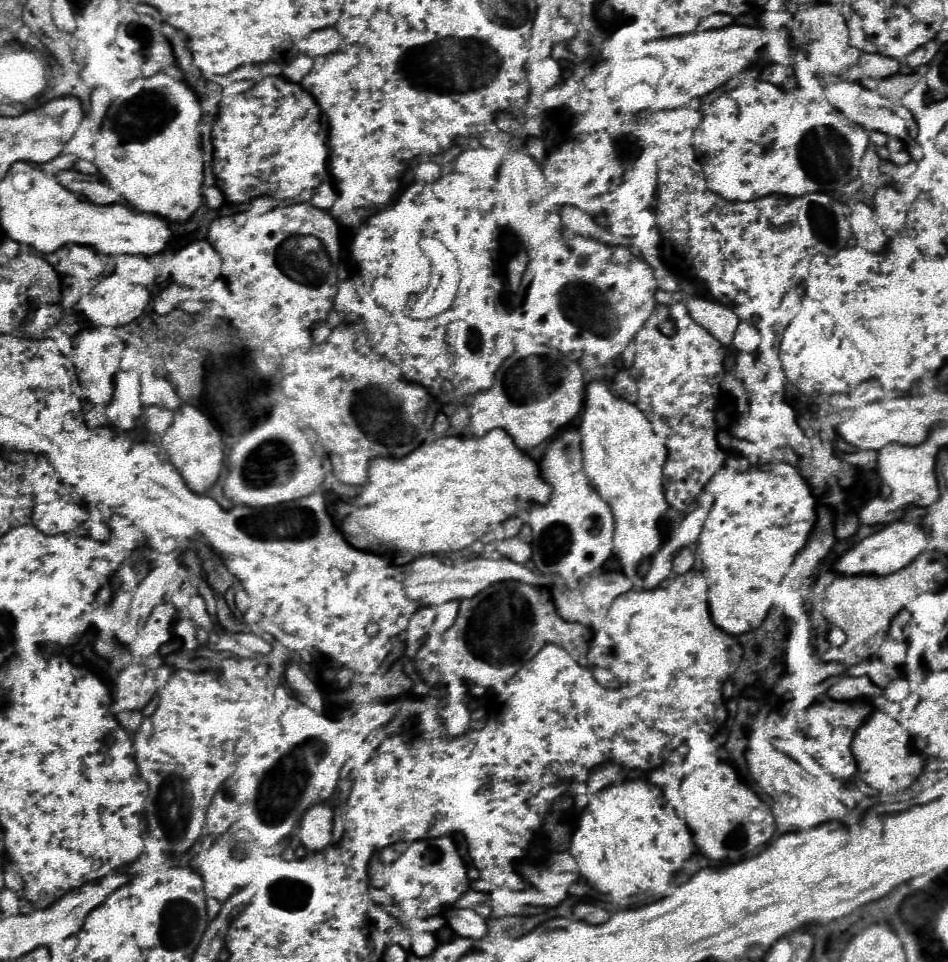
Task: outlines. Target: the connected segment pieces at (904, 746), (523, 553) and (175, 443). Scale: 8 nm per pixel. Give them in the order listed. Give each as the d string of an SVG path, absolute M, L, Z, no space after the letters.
M872 709L870 717L866 717L866 721L862 721L860 729L854 733L852 755L858 765L858 777L886 795L894 795L908 789L924 763L920 755L914 755L908 731L902 729L896 719L892 719L880 709Z
M520 537L504 539L504 541L500 541L500 543L496 545L496 549L498 549L498 553L500 553L502 557L508 557L508 559L512 559L512 561L516 561L516 563L526 563L526 561L530 559L530 555L532 555L530 545L524 543Z
M182 405L174 413L174 423L162 433L162 447L170 455L172 465L182 473L188 489L194 493L206 493L222 471L224 447L220 433L210 423L210 419L194 405Z

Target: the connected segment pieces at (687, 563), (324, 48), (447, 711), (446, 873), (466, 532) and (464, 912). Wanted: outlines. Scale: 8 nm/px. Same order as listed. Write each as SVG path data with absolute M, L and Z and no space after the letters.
M682 547L674 555L674 571L676 573L686 573L692 565L694 565L694 551L692 551L692 547Z
M326 27L326 29L318 29L314 33L310 33L306 37L306 43L304 43L304 53L308 53L310 57L316 57L316 55L328 55L332 51L336 51L342 43L342 35L334 29L334 27Z
M448 703L440 709L440 719L446 725L450 737L458 737L470 729L470 711L464 703Z
M436 837L412 841L408 849L390 865L384 889L394 899L394 903L400 905L400 913L404 917L422 919L444 913L464 891L470 889L470 879L454 841L450 837Z
M492 429L490 433L486 433L482 437L444 435L444 437L434 439L432 443L418 445L406 457L376 457L374 461L370 461L370 467L368 467L368 483L364 487L360 487L356 497L342 501L342 505L334 505L334 517L338 517L338 525L342 525L342 533L346 533L346 537L350 537L350 545L354 545L356 549L370 549L370 553L390 553L390 557L396 565L406 565L420 555L450 553L450 551L460 551L460 549L470 547L476 539L480 539L484 533L492 531L506 517L526 511L530 503L546 503L550 499L550 491L552 491L550 485L540 477L538 463L532 461L522 449L514 447L514 439L504 429Z
M450 907L446 913L446 923L448 927L454 929L456 935L468 937L468 939L482 939L486 935L486 923L484 919L474 911L474 909L460 909L460 907Z

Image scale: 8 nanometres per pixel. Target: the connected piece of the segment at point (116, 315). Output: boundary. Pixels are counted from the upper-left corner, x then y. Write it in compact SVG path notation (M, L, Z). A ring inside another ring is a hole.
M112 273L108 277L102 277L96 283L96 287L78 301L76 309L82 311L94 327L116 327L138 319L148 307L148 303L150 303L150 293L146 287L128 283L126 279L118 277L118 273Z

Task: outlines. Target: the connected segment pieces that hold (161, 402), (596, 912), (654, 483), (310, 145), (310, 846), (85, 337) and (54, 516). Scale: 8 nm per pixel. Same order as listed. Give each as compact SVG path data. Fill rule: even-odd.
M166 379L146 381L142 385L142 395L140 397L142 397L144 405L158 405L158 407L166 407L170 411L176 411L178 405L182 405L174 387Z
M580 901L580 903L572 909L572 917L574 917L574 919L582 919L582 921L592 923L592 925L598 925L598 923L604 923L610 915L608 915L608 911L600 909L600 907L594 905L594 903Z
M602 379L586 385L580 425L575 427L581 436L582 471L614 513L614 545L618 557L624 567L638 565L656 553L662 543L658 523L668 509L662 489L662 465L668 455L666 445L654 437L652 423L646 415L634 403L618 397Z
M264 77L256 81L246 93L220 109L214 133L214 175L218 185L224 189L226 199L232 203L244 203L258 195L272 195L274 199L286 199L290 203L310 201L316 187L329 179L327 159L329 148L326 135L322 135L322 113L308 91L298 83L286 81L284 77Z
M312 805L300 823L298 839L308 851L318 851L330 845L332 841L332 807L326 805Z
M84 329L74 337L72 361L78 371L78 379L84 395L94 403L108 403L114 389L114 375L120 369L120 357L124 351L124 341L112 329Z
M38 481L34 501L32 523L46 535L70 533L88 519L86 509L70 499L62 481Z

